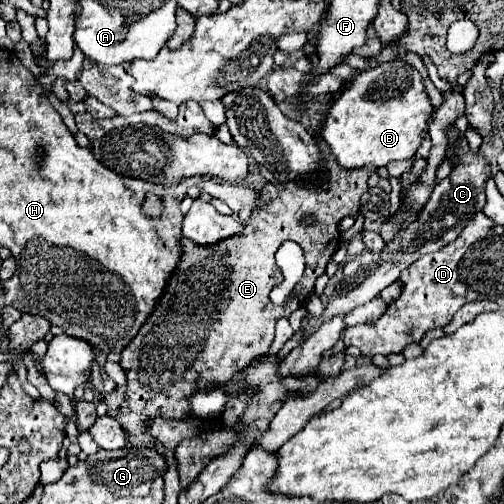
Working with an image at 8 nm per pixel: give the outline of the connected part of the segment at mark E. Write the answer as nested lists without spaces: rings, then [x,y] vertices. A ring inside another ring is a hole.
[[[316,136],[316,144],[320,146],[320,154],[324,158],[326,166],[326,176],[324,184],[328,186],[326,190],[316,188],[316,180],[312,180],[312,186],[308,186],[308,180],[304,182],[268,182],[262,192],[260,200],[262,206],[252,210],[252,216],[244,224],[242,234],[234,234],[226,240],[220,240],[218,244],[210,246],[198,246],[196,242],[192,244],[190,238],[180,238],[180,260],[178,268],[172,272],[162,296],[158,298],[152,314],[144,322],[142,330],[134,336],[134,340],[122,350],[122,360],[120,366],[126,370],[128,376],[128,394],[120,388],[116,388],[110,394],[102,394],[102,400],[108,404],[108,414],[118,418],[126,434],[130,436],[132,446],[150,446],[148,442],[152,436],[146,432],[146,422],[156,416],[168,416],[168,418],[186,418],[190,414],[190,404],[188,398],[196,390],[194,384],[190,382],[200,382],[198,388],[212,388],[216,384],[228,382],[234,370],[240,370],[242,366],[248,366],[256,356],[262,356],[268,352],[272,340],[274,340],[274,326],[280,318],[284,318],[290,308],[296,306],[296,292],[312,292],[314,282],[318,276],[324,274],[326,264],[330,262],[330,256],[338,250],[340,246],[340,220],[346,216],[356,216],[358,206],[360,206],[360,196],[364,190],[368,190],[368,176],[376,172],[378,168],[368,166],[364,170],[346,170],[342,168],[336,160],[334,154],[330,152],[330,146]],[[306,214],[316,214],[316,224],[310,228],[304,228],[300,224],[302,216]],[[284,240],[294,240],[304,248],[306,256],[306,272],[302,280],[296,284],[292,296],[286,300],[284,306],[274,306],[268,298],[270,290],[282,280],[282,272],[276,266],[274,254],[276,246]]]

